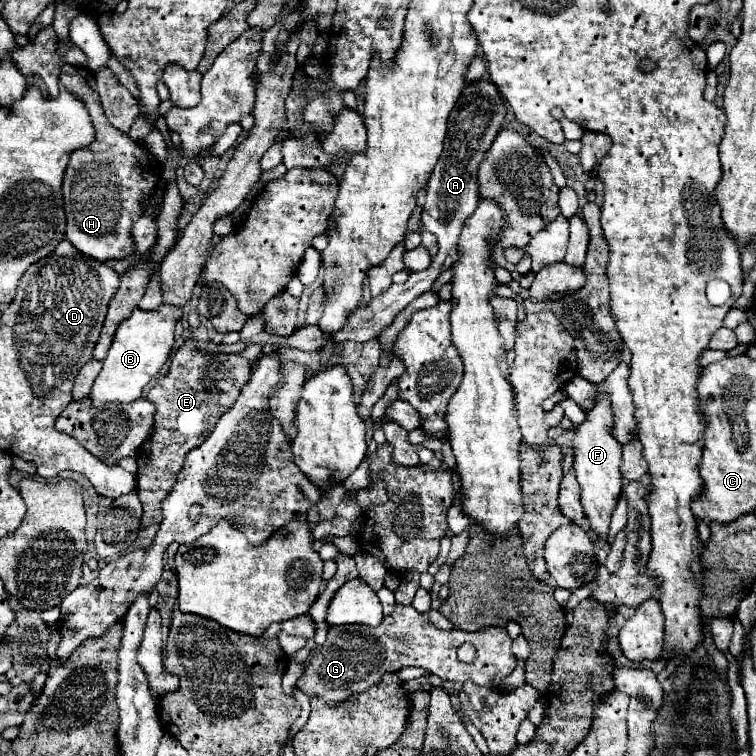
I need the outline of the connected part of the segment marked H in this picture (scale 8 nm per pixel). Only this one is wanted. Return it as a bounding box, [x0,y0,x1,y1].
[61,65,159,263]

